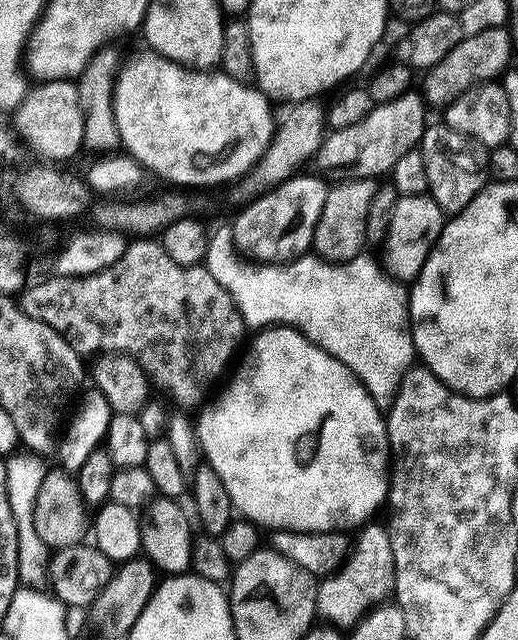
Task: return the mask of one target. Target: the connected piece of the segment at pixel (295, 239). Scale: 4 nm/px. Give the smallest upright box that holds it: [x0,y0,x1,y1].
[231,175,330,263]

